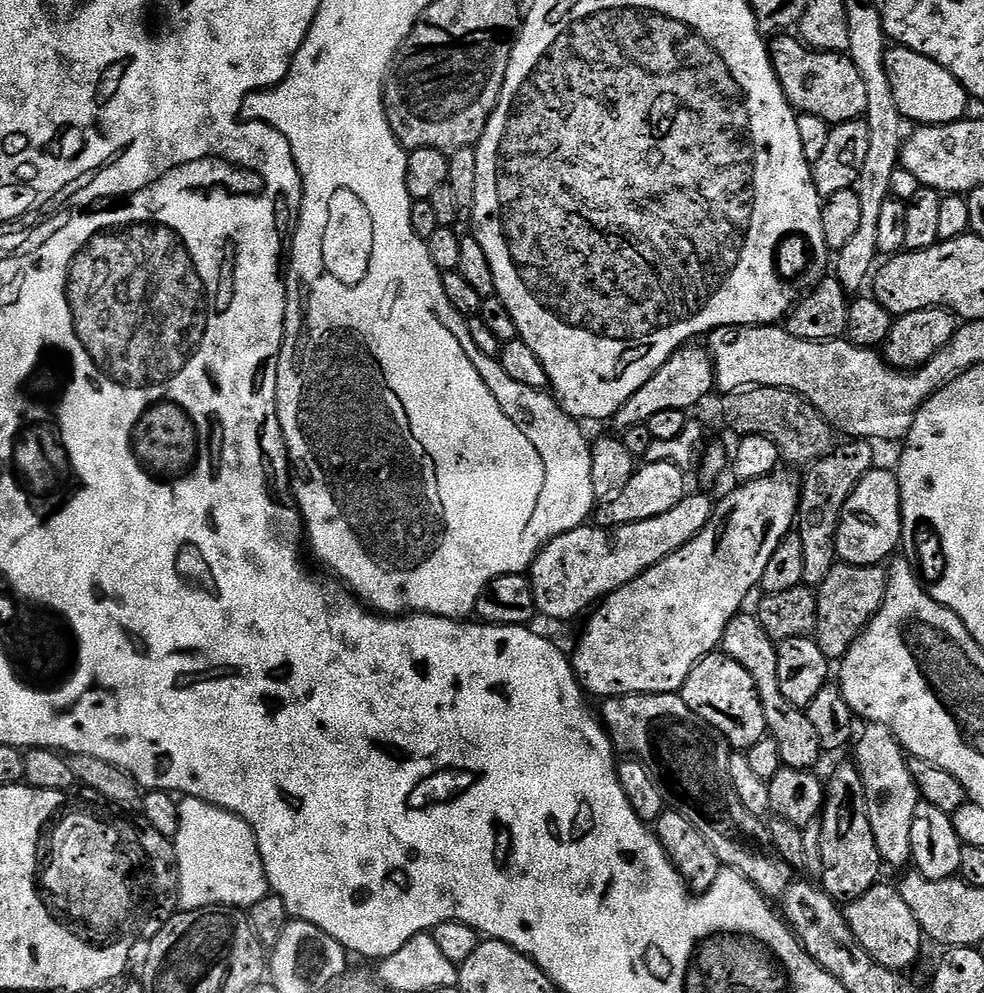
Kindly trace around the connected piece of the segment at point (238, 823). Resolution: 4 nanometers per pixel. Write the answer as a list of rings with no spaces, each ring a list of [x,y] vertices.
[[[184,798],[179,801],[180,825],[174,837],[176,850],[176,872],[180,878],[178,904],[183,911],[227,906],[241,910],[251,910],[264,896],[269,895],[268,876],[264,872],[264,859],[260,857],[260,847],[252,827],[241,816],[208,804],[204,800]]]

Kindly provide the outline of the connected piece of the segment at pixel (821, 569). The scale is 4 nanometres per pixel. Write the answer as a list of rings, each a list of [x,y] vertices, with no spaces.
[[[859,438],[849,439],[848,444],[833,447],[827,456],[820,457],[807,469],[800,484],[800,507],[798,509],[798,531],[802,538],[802,559],[804,583],[819,586],[826,574],[838,563],[836,554],[836,531],[840,521],[840,511],[844,509],[846,498],[858,486],[864,475],[872,471],[873,445]]]

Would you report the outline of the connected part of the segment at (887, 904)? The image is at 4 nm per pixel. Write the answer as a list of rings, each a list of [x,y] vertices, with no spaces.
[[[877,882],[873,888],[866,890],[856,900],[847,901],[843,909],[846,922],[858,938],[858,942],[882,966],[890,970],[903,973],[920,956],[920,943],[925,943],[926,937],[921,932],[918,922],[914,922],[914,914],[910,914],[910,906],[902,902],[902,894],[899,887],[892,888],[885,882]]]

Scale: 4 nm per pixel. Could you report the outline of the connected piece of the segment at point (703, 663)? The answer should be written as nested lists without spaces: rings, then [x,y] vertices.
[[[717,650],[709,656],[703,656],[694,670],[690,670],[690,678],[686,678],[684,687],[678,694],[686,702],[686,706],[690,706],[693,714],[705,724],[718,729],[733,749],[753,748],[768,732],[768,723],[754,678],[750,678],[748,671],[734,662],[734,658],[725,656],[723,651]]]

